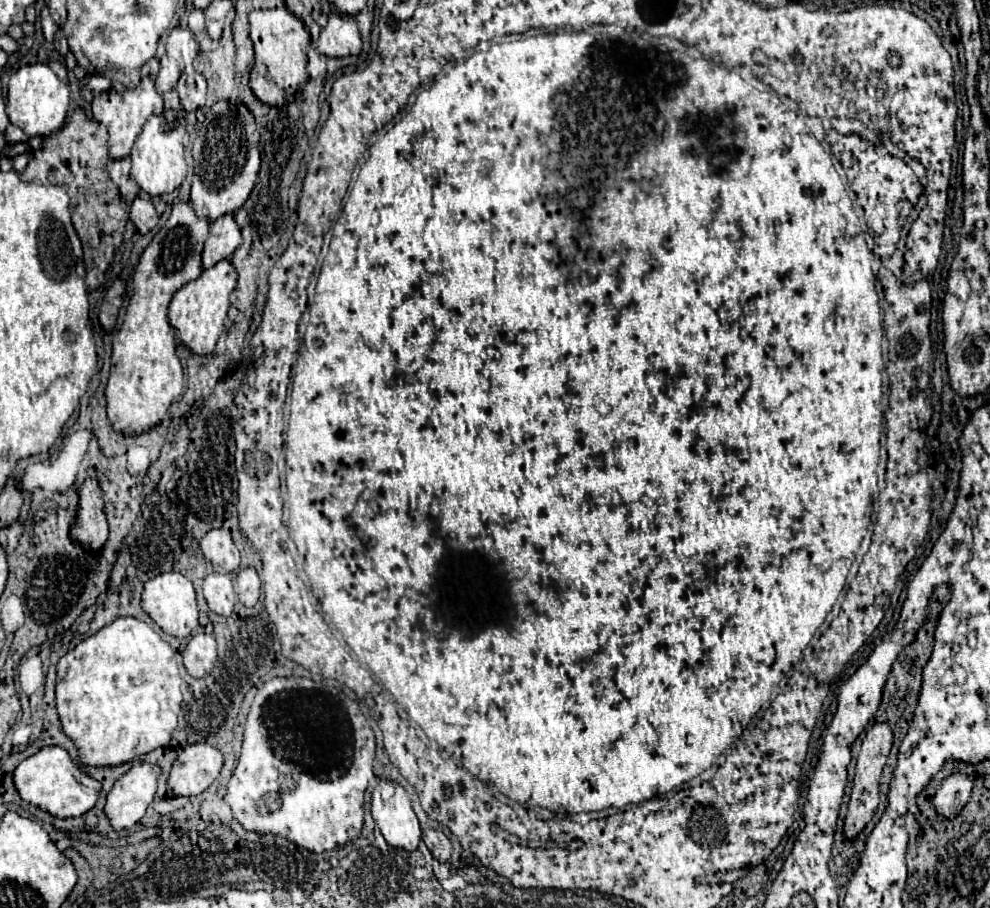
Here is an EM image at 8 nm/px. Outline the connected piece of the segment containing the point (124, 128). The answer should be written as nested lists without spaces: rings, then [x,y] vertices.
[[[146,75],[140,85],[136,89],[126,89],[122,93],[118,91],[106,91],[100,97],[96,97],[92,101],[92,119],[100,125],[104,125],[110,133],[108,139],[108,147],[110,147],[110,157],[112,159],[124,159],[130,155],[130,149],[136,141],[136,137],[140,135],[144,121],[150,115],[160,115],[164,111],[164,103],[162,103],[162,95],[156,91],[154,81]]]

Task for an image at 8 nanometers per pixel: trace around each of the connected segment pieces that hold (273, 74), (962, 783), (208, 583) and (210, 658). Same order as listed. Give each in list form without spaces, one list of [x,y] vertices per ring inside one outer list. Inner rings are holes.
[[[284,5],[274,9],[260,9],[250,13],[250,39],[256,51],[256,61],[250,77],[250,87],[254,95],[262,103],[276,107],[294,101],[308,81],[306,73],[306,51],[310,45],[308,27]]]
[[[962,773],[950,775],[948,779],[942,781],[940,789],[932,799],[936,813],[946,819],[954,819],[970,801],[970,793],[972,793],[972,781],[966,775]]]
[[[212,573],[204,579],[204,597],[210,611],[218,615],[230,615],[236,603],[236,591],[230,575],[226,573]]]
[[[198,633],[190,639],[190,643],[186,645],[186,649],[182,651],[184,655],[184,665],[186,671],[200,679],[204,675],[208,675],[214,667],[214,657],[216,657],[216,639],[214,635],[206,635],[206,633]]]

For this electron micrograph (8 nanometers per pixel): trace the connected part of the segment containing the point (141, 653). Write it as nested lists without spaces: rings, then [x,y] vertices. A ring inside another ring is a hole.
[[[118,617],[114,623],[102,627],[96,635],[84,639],[60,657],[56,671],[56,709],[60,723],[64,733],[76,745],[84,765],[122,765],[170,743],[182,703],[182,679],[172,647],[150,625],[134,617]]]

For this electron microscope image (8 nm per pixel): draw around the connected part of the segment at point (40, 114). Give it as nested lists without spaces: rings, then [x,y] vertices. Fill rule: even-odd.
[[[46,63],[20,67],[8,81],[8,117],[10,123],[20,127],[28,137],[48,137],[56,133],[66,119],[70,105],[70,89]]]

